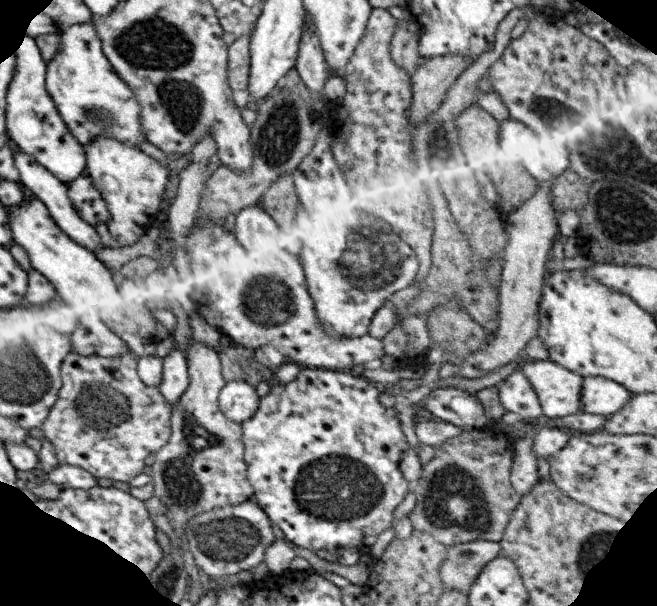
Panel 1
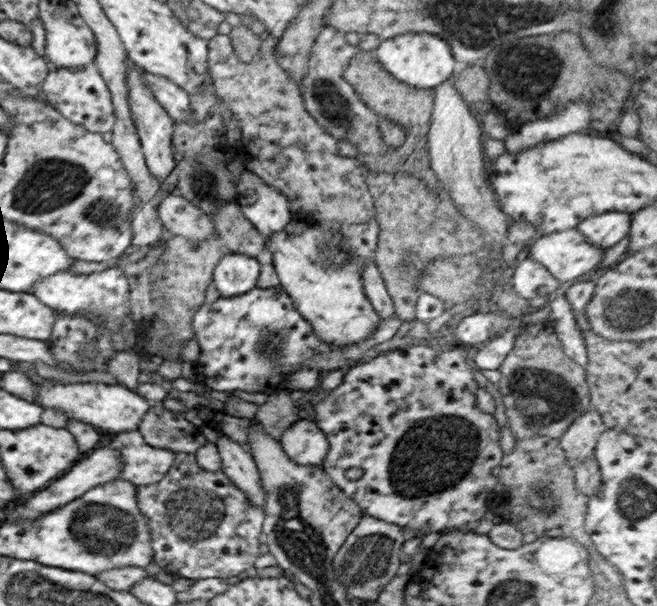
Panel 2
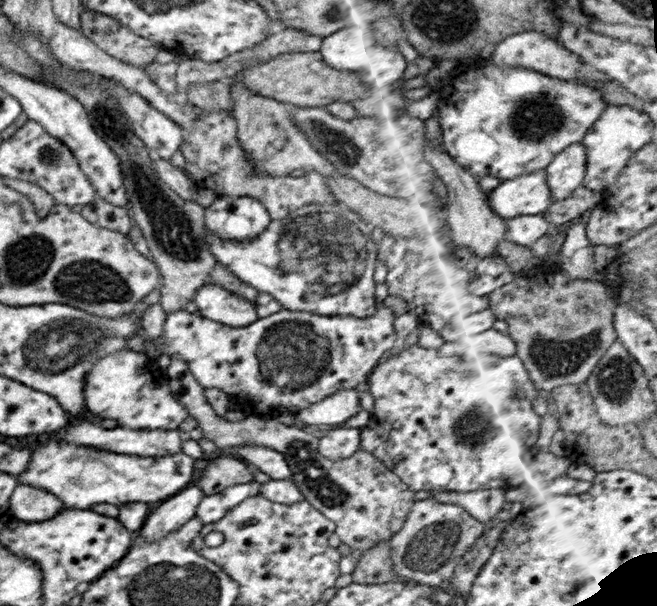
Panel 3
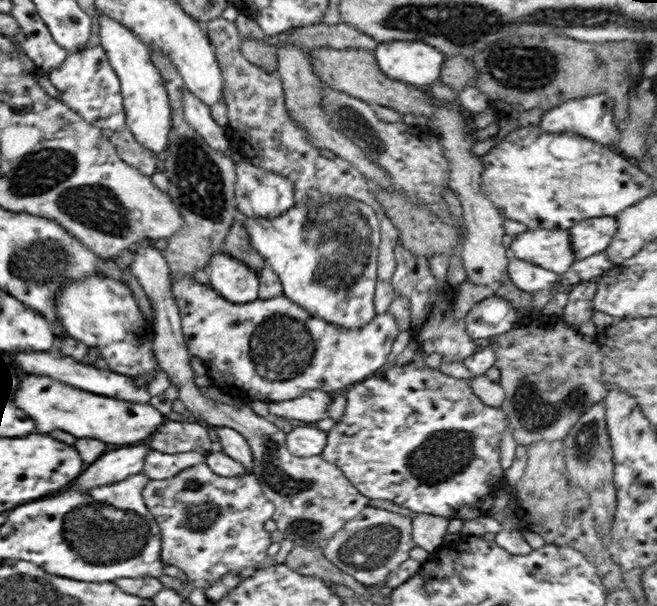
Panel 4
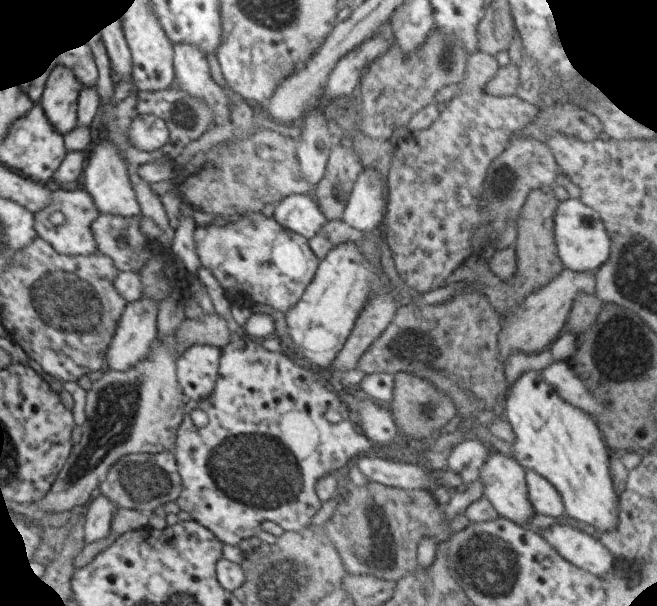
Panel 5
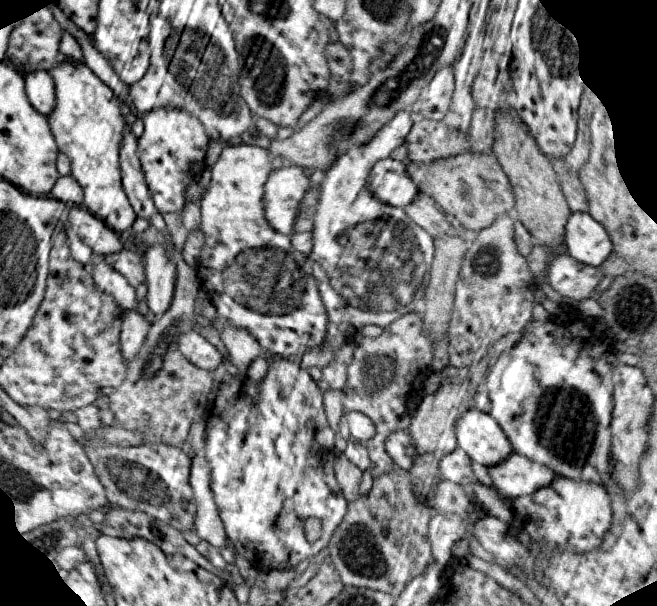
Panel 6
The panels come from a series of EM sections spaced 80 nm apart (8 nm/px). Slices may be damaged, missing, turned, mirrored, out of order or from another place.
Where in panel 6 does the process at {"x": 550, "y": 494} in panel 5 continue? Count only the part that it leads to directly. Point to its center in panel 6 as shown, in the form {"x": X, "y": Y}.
{"x": 516, "y": 476}

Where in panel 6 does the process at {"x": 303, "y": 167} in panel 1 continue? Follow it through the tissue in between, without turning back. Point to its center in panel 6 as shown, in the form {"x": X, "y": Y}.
{"x": 390, "y": 182}

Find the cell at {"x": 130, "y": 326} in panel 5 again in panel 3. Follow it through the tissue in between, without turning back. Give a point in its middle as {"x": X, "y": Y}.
{"x": 272, "y": 462}

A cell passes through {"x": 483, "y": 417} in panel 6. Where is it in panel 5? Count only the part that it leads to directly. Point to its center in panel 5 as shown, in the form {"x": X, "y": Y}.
{"x": 503, "y": 479}

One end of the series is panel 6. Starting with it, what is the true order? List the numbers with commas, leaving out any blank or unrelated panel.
6, 3, 4, 1, 2, 5

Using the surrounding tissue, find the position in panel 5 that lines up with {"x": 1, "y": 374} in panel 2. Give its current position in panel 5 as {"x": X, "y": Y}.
{"x": 94, "y": 71}

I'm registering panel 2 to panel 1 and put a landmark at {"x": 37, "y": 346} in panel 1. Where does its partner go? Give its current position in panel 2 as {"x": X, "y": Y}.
{"x": 112, "y": 496}

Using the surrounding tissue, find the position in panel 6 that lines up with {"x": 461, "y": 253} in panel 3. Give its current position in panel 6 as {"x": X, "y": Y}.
{"x": 413, "y": 411}

